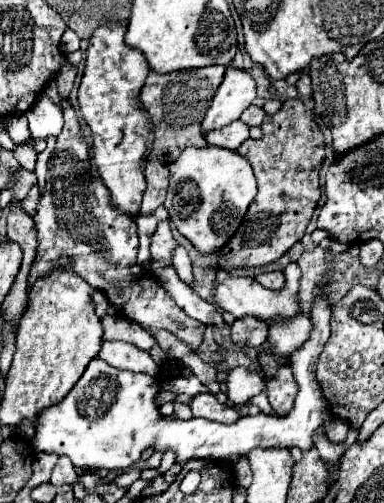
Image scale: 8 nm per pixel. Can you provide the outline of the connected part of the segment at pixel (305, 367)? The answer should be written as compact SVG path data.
M331 241L331 257L327 259L329 271L325 273L325 279L315 285L315 303L309 317L313 325L311 335L289 357L295 381L299 385L295 407L289 415L275 417L259 413L255 417L241 417L233 425L223 425L209 419L183 421L173 417L161 417L159 407L155 405L157 381L151 375L121 371L95 357L77 381L77 387L73 387L73 391L69 391L69 395L61 403L55 403L53 407L47 407L41 415L37 415L33 437L35 449L41 453L65 455L79 469L99 467L111 471L131 467L135 461L141 459L141 453L149 445L155 445L155 451L163 453L173 449L177 453L177 463L185 463L189 459L219 461L229 455L247 455L253 447L299 447L303 451L313 447L313 431L321 427L323 421L329 417L327 399L323 397L323 391L315 379L317 355L321 355L321 347L325 347L331 335L331 305L327 301L327 279L333 273L333 257L349 249L351 243Z

